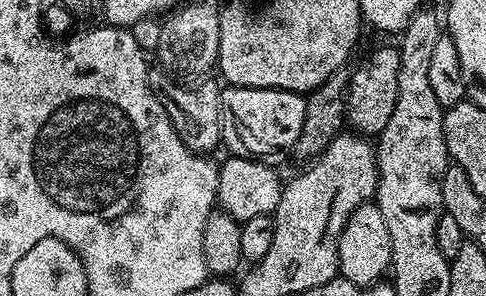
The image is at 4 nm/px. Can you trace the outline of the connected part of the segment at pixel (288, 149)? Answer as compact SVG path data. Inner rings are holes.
M233 85L231 87L221 88L220 91L220 122L222 123L222 131L220 132L220 139L223 148L233 157L248 157L252 161L262 161L266 165L273 167L279 166L279 161L284 161L295 150L298 139L302 135L302 125L306 119L306 100L299 93L291 93L285 89L255 89L254 87L242 87L241 85Z

